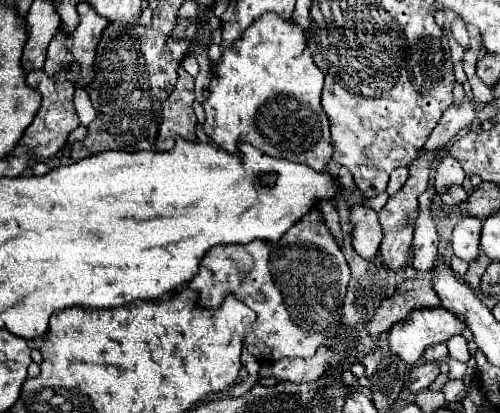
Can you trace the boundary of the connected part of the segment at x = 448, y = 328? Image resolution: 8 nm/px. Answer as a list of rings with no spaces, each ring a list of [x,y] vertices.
[[[422,308],[388,330],[388,346],[404,364],[414,366],[428,346],[446,342],[450,336],[460,334],[462,328],[464,324],[446,308]]]

